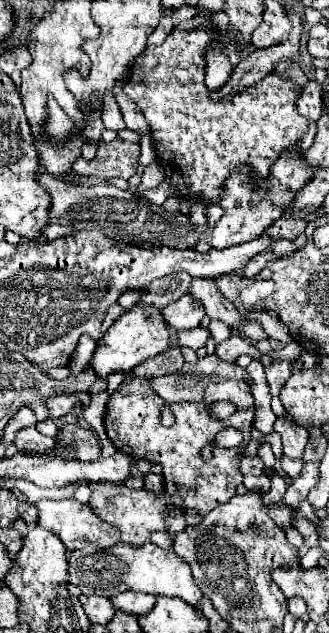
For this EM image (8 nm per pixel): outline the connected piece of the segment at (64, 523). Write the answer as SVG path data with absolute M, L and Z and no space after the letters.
M72 498L54 502L40 500L36 502L36 508L38 508L38 526L52 530L70 552L84 548L84 544L94 544L100 548L110 548L112 544L116 544L116 530L108 530L108 526L104 526L104 522L100 522L100 518L96 518L86 504L80 504Z

